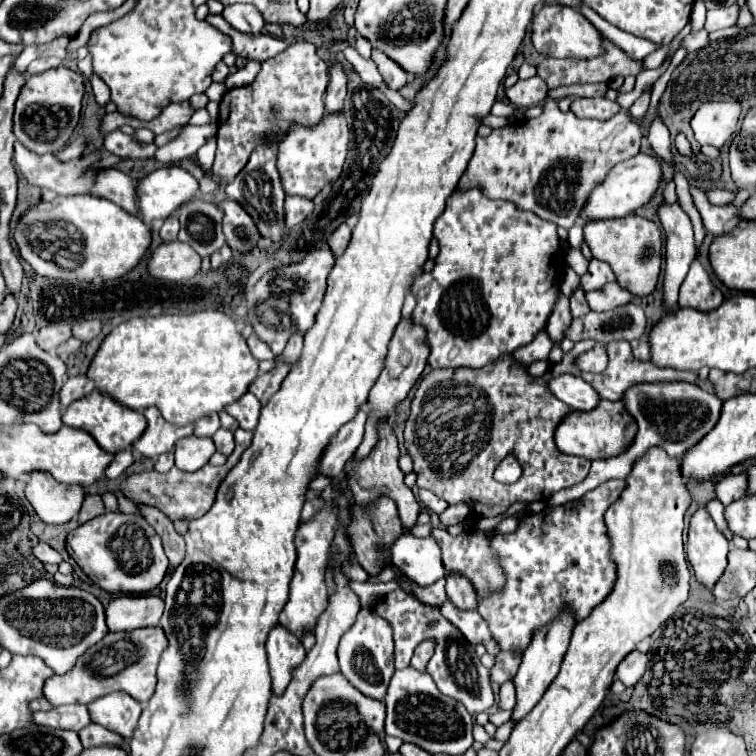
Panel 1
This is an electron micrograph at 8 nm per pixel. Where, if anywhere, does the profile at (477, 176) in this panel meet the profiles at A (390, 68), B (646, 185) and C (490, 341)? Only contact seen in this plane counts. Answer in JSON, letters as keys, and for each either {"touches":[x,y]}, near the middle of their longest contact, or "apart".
{"A":"apart","B":{"touches":[604,179]},"C":{"touches":[509,201]}}

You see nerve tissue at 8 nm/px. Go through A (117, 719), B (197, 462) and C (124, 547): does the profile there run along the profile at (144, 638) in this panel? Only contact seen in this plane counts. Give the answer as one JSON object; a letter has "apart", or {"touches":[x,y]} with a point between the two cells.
{"A":{"touches":[116,691]},"B":"apart","C":"apart"}

